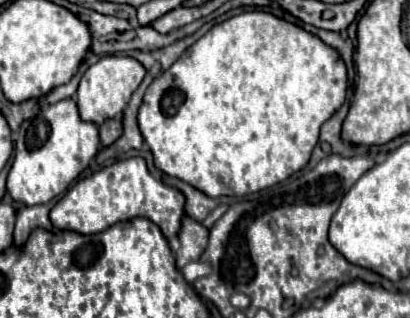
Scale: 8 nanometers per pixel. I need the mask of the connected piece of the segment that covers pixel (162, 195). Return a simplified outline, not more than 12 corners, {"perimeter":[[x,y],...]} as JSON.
{"perimeter":[[144,158],[76,182],[56,230],[96,234],[136,216],[178,234],[184,194]]}

